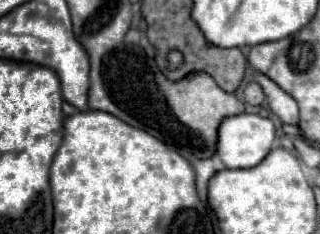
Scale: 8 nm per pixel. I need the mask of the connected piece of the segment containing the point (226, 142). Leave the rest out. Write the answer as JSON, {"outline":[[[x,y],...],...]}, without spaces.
{"outline":[[[237,114],[221,122],[217,156],[227,168],[253,168],[273,150],[275,138],[275,124],[269,118]]]}

